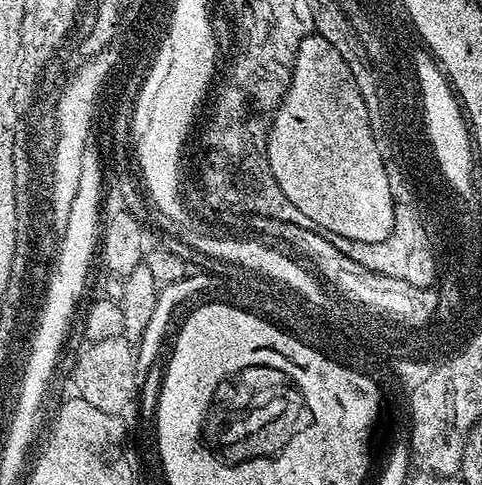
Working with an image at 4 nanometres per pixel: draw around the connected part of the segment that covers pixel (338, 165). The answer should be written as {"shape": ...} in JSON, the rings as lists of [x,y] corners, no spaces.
{"shape":[[[310,35],[301,40],[293,76],[273,114],[267,140],[269,170],[283,187],[283,195],[318,230],[364,243],[379,243],[392,234],[395,213],[389,202],[389,185],[385,185],[377,149],[365,133],[360,89],[339,51],[329,49],[325,38]]]}

